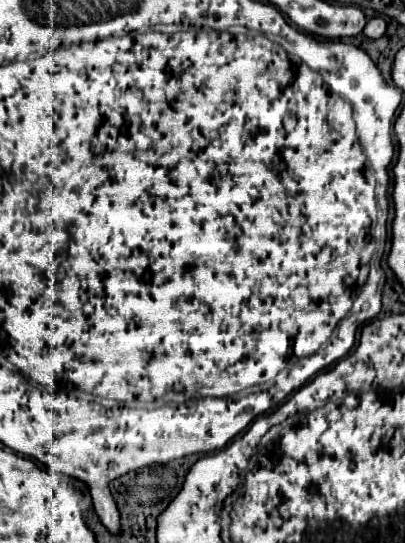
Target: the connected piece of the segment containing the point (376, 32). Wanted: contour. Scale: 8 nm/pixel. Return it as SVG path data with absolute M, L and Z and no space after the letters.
M374 17L368 21L368 25L364 27L364 35L370 39L380 39L386 33L386 21L382 17Z

